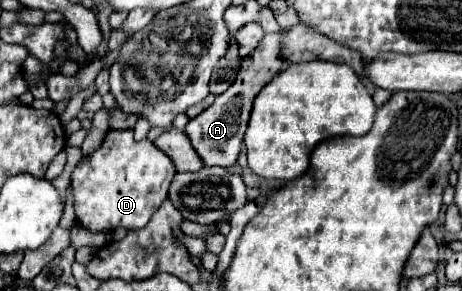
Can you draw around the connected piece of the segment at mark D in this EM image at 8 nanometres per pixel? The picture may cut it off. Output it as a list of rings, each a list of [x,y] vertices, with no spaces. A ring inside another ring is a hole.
[[[109,130],[103,144],[97,152],[93,152],[87,160],[81,160],[71,176],[73,188],[75,188],[75,214],[83,228],[89,230],[113,230],[117,226],[123,226],[127,230],[141,228],[149,222],[157,206],[167,200],[169,186],[175,178],[177,170],[173,170],[173,160],[169,160],[167,154],[157,150],[151,140],[135,140],[133,130]]]

